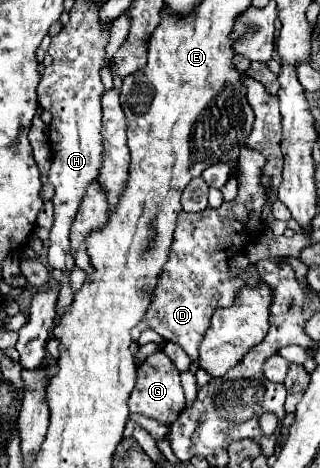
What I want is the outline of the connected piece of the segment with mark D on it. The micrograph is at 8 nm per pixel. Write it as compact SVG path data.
M243 146L236 172L239 193L235 201L223 203L219 209L207 207L205 213L179 213L171 253L163 271L159 273L155 297L145 317L133 331L139 333L151 327L167 341L179 343L185 349L185 353L193 361L197 361L197 349L201 345L201 337L209 329L213 311L217 307L233 305L235 291L245 283L253 285L259 279L257 269L245 271L239 277L229 277L227 259L237 255L249 243L249 239L255 239L263 229L263 225L259 223L259 213L267 199L265 187L261 183L265 163L266 159L259 151Z

